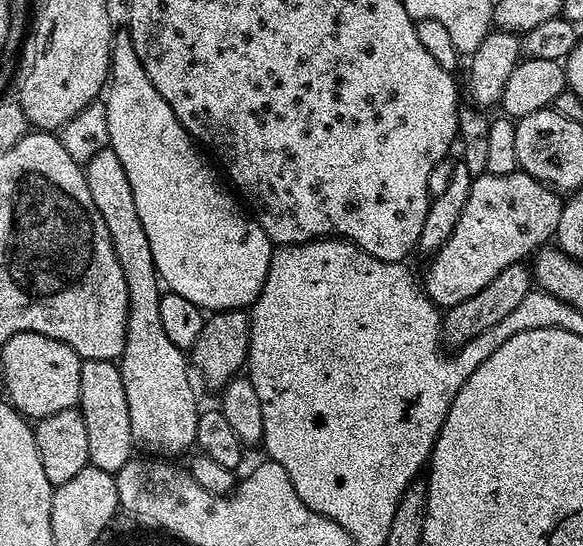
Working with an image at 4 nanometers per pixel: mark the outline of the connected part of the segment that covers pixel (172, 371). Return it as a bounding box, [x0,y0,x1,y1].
[85,147,200,458]

